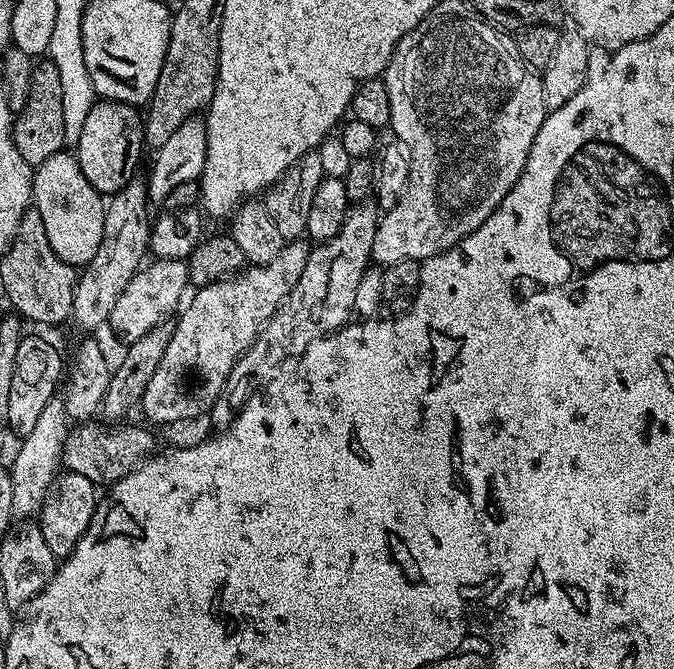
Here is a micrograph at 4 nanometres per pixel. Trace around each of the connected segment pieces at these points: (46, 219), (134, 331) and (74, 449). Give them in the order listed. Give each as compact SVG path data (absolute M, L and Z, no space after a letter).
M61 150L35 167L32 176L32 199L34 210L42 218L46 229L46 238L58 258L75 268L88 264L98 252L98 245L102 240L106 202L103 195L94 190L87 181L73 153Z
M153 259L151 263L141 267L134 279L126 286L126 290L122 290L122 298L114 302L110 329L112 328L113 334L118 339L124 340L125 345L142 338L142 334L150 334L154 326L165 323L181 307L185 299L184 288L189 287L188 266L185 261Z
M80 422L69 431L64 444L63 467L69 472L83 474L97 486L111 486L143 464L156 449L156 440L146 428L129 422L115 426L99 422Z

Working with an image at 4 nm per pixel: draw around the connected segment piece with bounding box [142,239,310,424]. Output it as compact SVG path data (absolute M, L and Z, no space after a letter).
M303 239L285 243L283 250L269 264L245 267L235 276L227 276L224 280L195 289L191 293L192 301L190 296L182 311L175 317L174 334L170 342L166 342L166 352L162 354L162 360L158 362L158 368L151 375L150 384L146 386L142 397L142 409L144 408L150 419L157 420L160 424L176 424L179 420L196 420L209 411L218 394L222 394L222 386L226 386L226 378L230 378L234 362L238 362L241 354L256 341L256 336L264 323L287 298L290 290L294 290L298 278L302 278L309 251L309 245Z

